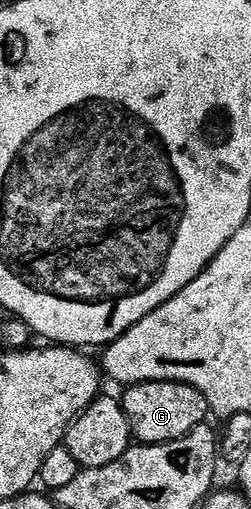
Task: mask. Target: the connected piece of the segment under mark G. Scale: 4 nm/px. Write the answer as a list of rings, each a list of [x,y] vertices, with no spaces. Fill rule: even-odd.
[[[139,382],[136,386],[129,386],[122,394],[122,408],[128,417],[127,422],[132,425],[132,436],[137,443],[145,447],[163,446],[165,442],[179,442],[187,439],[188,433],[195,426],[204,422],[204,417],[209,417],[208,401],[198,388],[187,386],[181,382]]]

